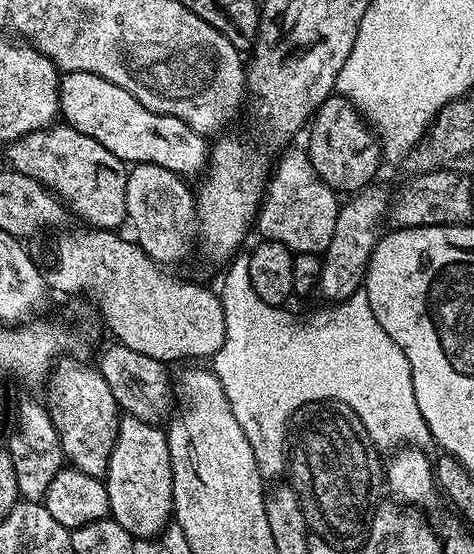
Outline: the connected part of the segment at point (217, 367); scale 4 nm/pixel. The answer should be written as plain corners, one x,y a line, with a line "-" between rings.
234,255
232,259
228,261
228,264
229,269
226,270
225,277
221,280
221,288
219,287
221,305
223,306
223,318
225,319
225,337
223,338
223,346
219,346
219,350
211,357
211,371
219,378
219,382
223,386
223,394
227,394
227,402
231,402
231,410
235,414
235,422
239,422
239,426
243,430
247,442
251,442
251,450
257,459
262,481
270,482
269,480
275,479
276,476
286,475
285,436
287,440
287,429
290,427
292,418
304,404
336,402
351,406
351,410
355,410
355,414
363,422
369,439
377,446
382,446
381,444
399,446
404,442
413,442
416,441
413,439
415,439
420,432
424,433
426,431
425,419
419,414
419,406
415,402
415,386
413,385
411,366
407,362
403,350
399,346
395,346
395,342
391,342
391,338
387,338
387,330
383,330
383,326
379,326
379,318
375,318
375,310
371,310
371,302
367,302
367,294
363,290
358,290
355,294
351,294
346,300
334,303
332,307
330,307
333,308
330,312
317,312
310,320
305,320
302,324
296,324
296,322
284,312
286,310
284,307
263,302
263,298
259,298
255,294
255,286
251,286
248,255

